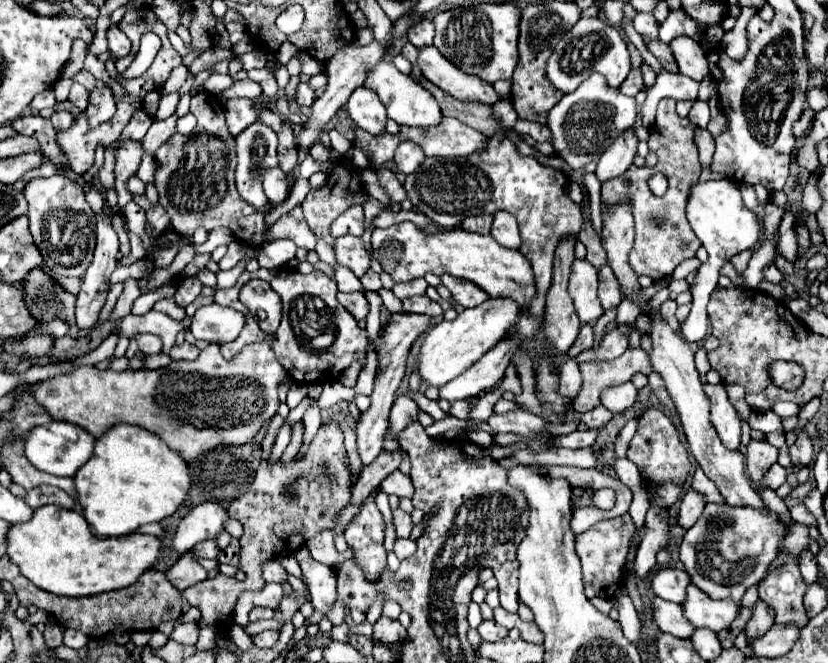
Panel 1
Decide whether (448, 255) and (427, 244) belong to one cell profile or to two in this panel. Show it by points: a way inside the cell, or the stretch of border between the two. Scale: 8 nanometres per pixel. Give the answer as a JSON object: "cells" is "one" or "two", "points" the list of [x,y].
{"cells":"one","points":[[438,249]]}

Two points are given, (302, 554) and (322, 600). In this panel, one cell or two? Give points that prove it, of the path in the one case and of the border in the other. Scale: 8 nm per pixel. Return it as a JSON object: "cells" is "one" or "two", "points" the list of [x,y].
{"cells":"one","points":[[314,578]]}

